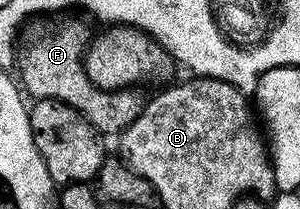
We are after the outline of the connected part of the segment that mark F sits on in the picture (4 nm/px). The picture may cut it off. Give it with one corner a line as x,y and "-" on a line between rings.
36,16
24,23
18,34
19,85
25,91
28,89
32,93
31,97
33,99
49,98
50,100
58,100
62,104
70,104
70,108
74,108
82,116
86,116
86,120
90,120
90,124
101,135
112,134
112,136
119,136
125,128
130,124
134,124
134,120
138,120
138,116
144,111
145,95
140,95
141,91
136,88
99,90
92,83
90,76
86,76
84,52
88,49
88,43
94,37
94,30
91,30
82,19
68,17
72,16

